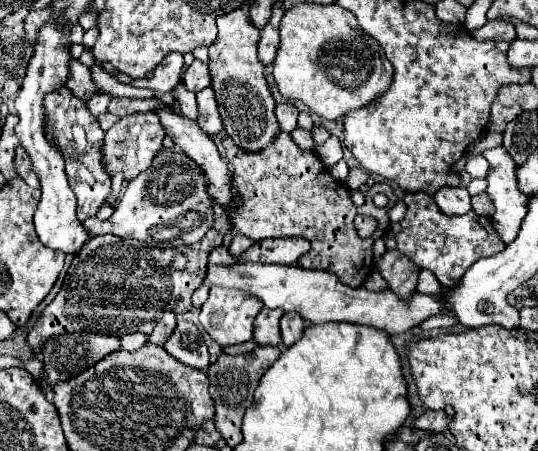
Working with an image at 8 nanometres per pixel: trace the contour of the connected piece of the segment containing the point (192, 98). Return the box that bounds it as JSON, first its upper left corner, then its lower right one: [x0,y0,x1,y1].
[176,85,198,121]

